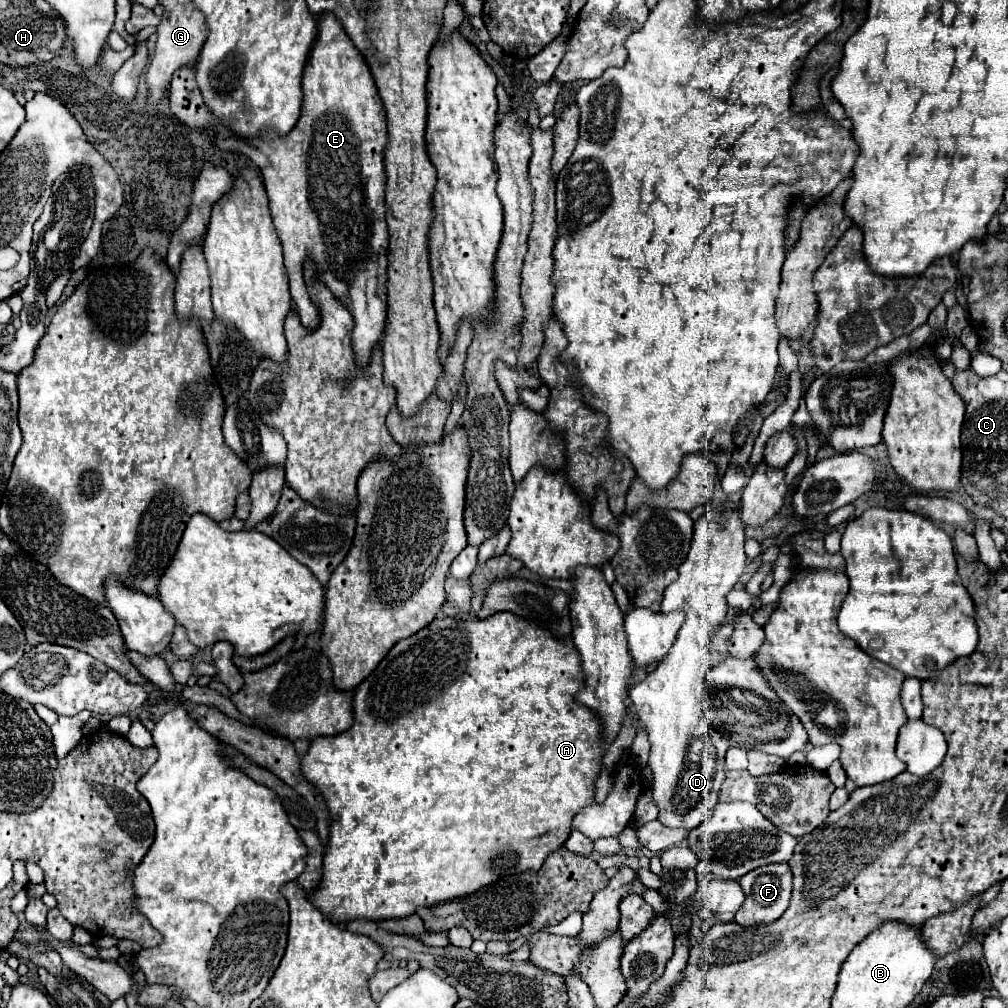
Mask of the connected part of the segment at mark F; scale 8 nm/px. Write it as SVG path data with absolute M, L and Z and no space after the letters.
M764 865L746 873L740 879L740 887L746 895L744 905L736 911L736 923L742 927L756 927L756 925L770 925L778 921L784 911L788 909L792 897L792 871L788 865Z

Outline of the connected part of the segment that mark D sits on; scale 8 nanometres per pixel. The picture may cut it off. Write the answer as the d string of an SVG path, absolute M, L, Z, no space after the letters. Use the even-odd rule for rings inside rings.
M738 513L728 523L720 519L694 522L690 553L678 569L678 579L668 585L662 599L662 613L682 611L684 623L668 657L630 689L630 699L648 731L652 767L652 799L658 805L658 821L666 827L694 829L708 819L718 803L718 791L726 775L728 741L712 727L704 715L706 673L710 663L710 639L726 623L726 595L746 567L744 525Z

